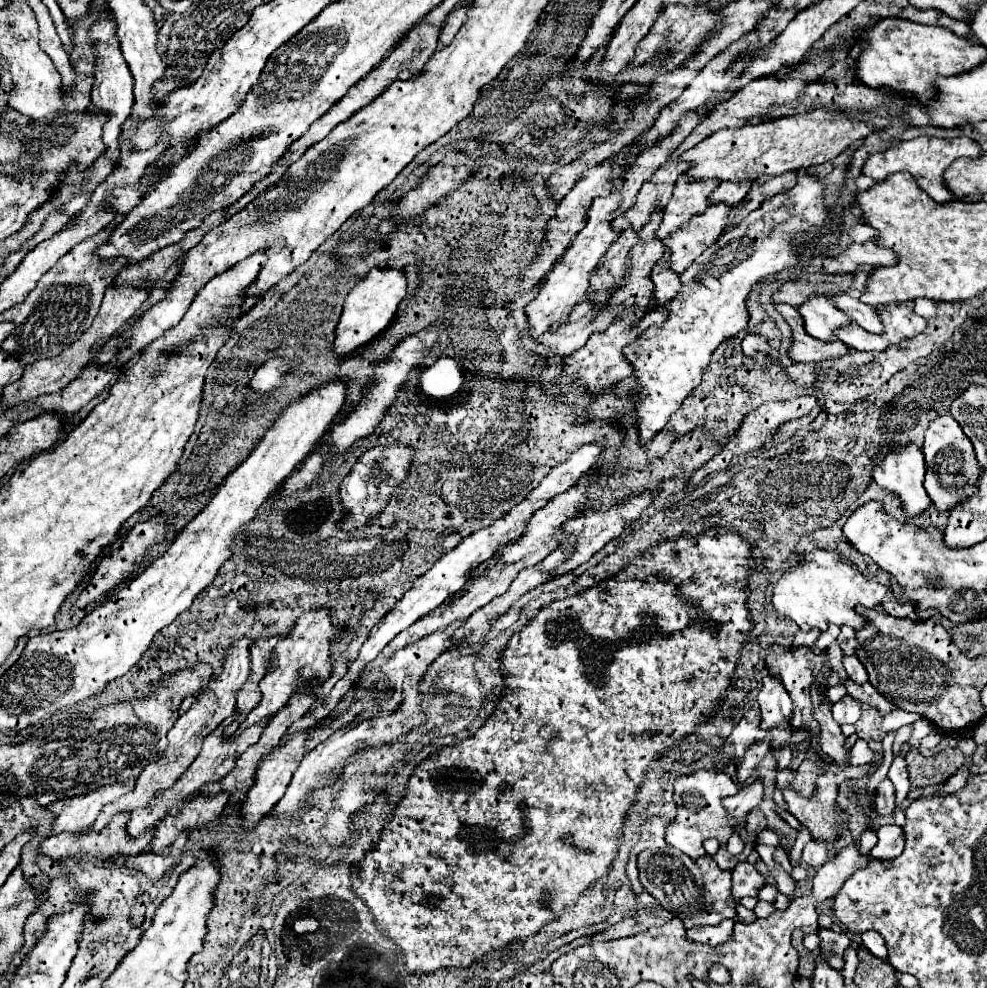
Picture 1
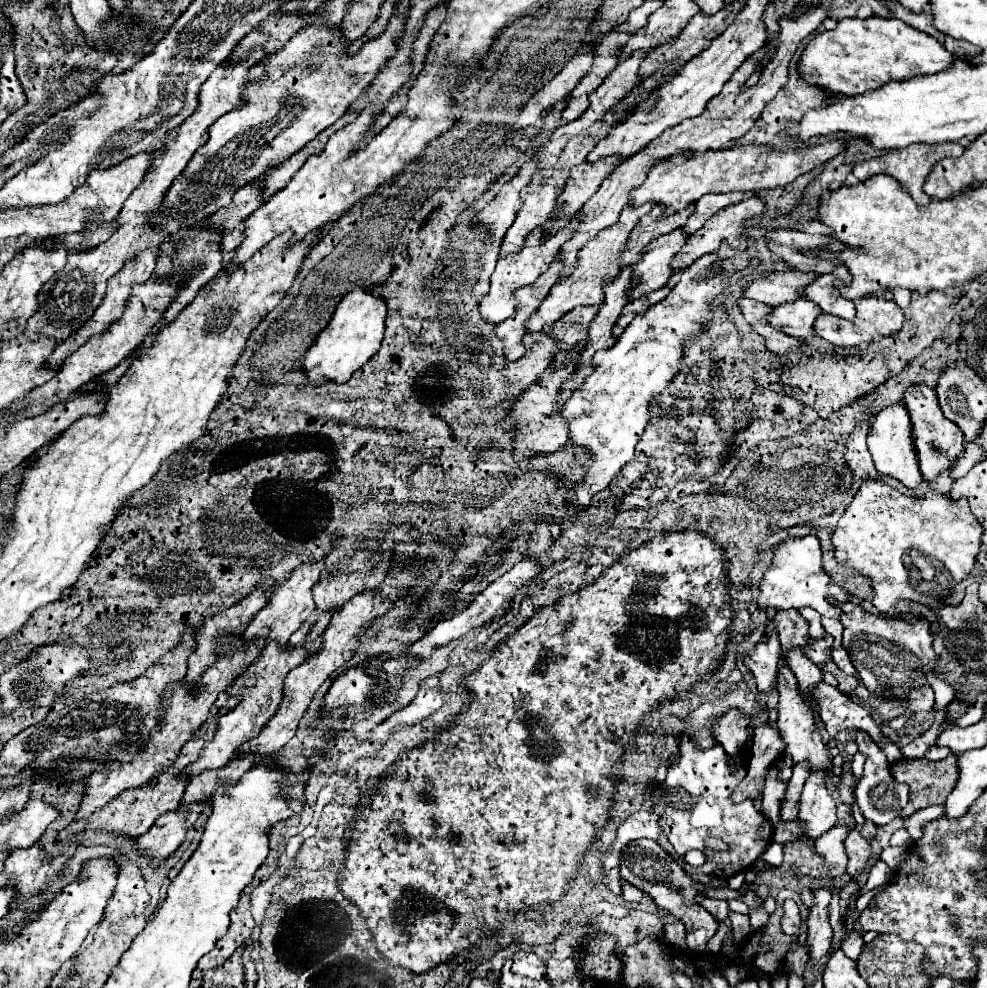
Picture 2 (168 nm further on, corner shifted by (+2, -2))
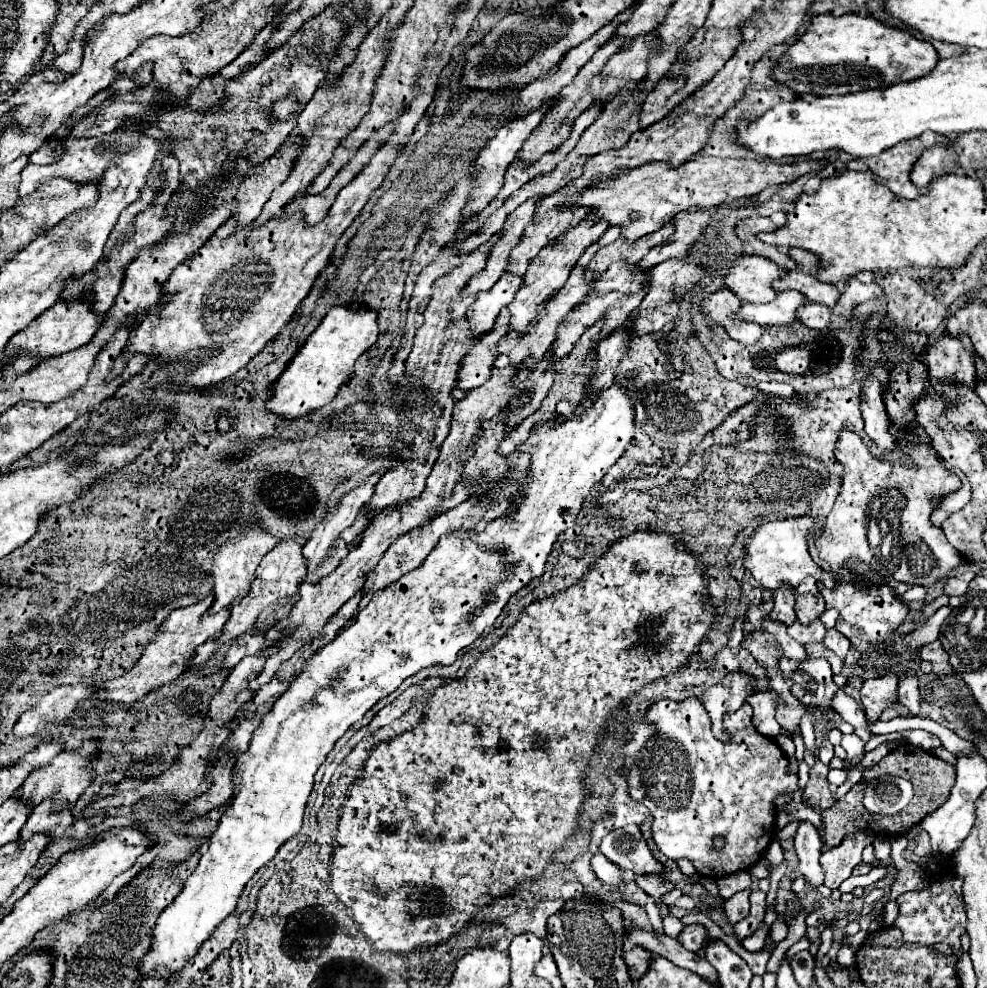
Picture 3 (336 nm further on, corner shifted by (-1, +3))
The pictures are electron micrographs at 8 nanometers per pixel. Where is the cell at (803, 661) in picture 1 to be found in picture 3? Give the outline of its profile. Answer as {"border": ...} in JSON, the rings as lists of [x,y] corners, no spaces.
{"border":[[[783,582],[783,586],[779,586],[779,590],[775,590],[773,594],[773,610],[771,610],[771,620],[779,620],[783,624],[791,624],[797,620],[795,616],[795,592],[791,590],[791,586],[787,586],[787,582]]]}

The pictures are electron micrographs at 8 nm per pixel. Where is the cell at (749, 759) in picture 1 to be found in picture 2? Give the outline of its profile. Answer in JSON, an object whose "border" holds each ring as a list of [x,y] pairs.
{"border":[[[736,709],[728,711],[724,717],[718,719],[718,723],[714,725],[714,735],[718,739],[718,743],[724,747],[724,751],[728,751],[728,755],[738,761],[740,759],[740,751],[744,751],[752,729],[750,727],[758,727],[768,723],[768,713],[760,713],[756,719],[748,719],[742,713],[738,713]]]}

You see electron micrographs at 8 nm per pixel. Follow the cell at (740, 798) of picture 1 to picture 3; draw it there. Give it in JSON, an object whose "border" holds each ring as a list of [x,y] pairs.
{"border":[[[771,690],[769,692],[755,692],[747,698],[747,702],[753,708],[755,730],[759,734],[769,736],[769,738],[775,738],[781,732],[781,726],[775,720],[775,710],[777,710],[775,700],[777,700],[775,692],[771,692]]]}

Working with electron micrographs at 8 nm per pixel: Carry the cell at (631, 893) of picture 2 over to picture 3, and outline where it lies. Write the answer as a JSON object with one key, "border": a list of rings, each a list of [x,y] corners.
{"border":[[[601,852],[593,854],[591,858],[591,868],[593,872],[597,874],[597,878],[603,882],[603,884],[609,884],[609,886],[621,886],[623,880],[621,880],[621,870],[609,860],[605,858]]]}

